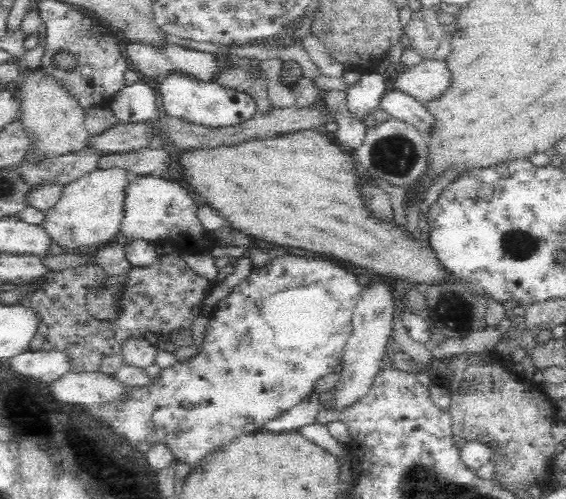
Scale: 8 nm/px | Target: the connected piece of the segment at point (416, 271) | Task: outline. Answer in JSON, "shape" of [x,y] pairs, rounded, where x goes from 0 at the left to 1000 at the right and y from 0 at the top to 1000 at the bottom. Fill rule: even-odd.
{"shape":[[[541,261],[541,263],[523,263],[523,267],[509,267],[509,271],[498,271],[491,275],[482,275],[477,279],[443,279],[429,289],[419,291],[419,293],[392,293],[387,297],[378,299],[362,299],[362,301],[323,301],[320,305],[311,305],[316,321],[316,333],[320,333],[320,341],[323,341],[323,351],[329,355],[329,363],[332,371],[343,375],[341,383],[346,383],[350,391],[345,389],[345,393],[350,397],[353,391],[357,391],[357,399],[364,403],[364,407],[355,409],[366,409],[367,413],[373,413],[383,427],[398,441],[401,443],[403,457],[408,457],[412,463],[424,465],[433,475],[443,473],[445,477],[454,477],[461,483],[470,483],[473,487],[488,487],[491,491],[509,491],[509,495],[534,495],[534,499],[544,499],[544,503],[558,503],[558,507],[576,507],[576,511],[587,511],[587,515],[597,515],[597,519],[608,519],[608,523],[618,523],[618,527],[625,527],[625,531],[633,531],[633,535],[643,535],[643,539],[650,539],[650,543],[657,543],[657,547],[668,547],[668,551],[682,551],[682,555],[693,555],[693,559],[708,559],[714,565],[716,573],[721,575],[754,575],[754,573],[765,573],[770,569],[793,569],[799,565],[813,565],[806,555],[802,555],[779,527],[774,519],[774,513],[770,511],[770,505],[763,499],[763,493],[756,487],[756,483],[735,483],[735,479],[730,479],[730,471],[724,473],[721,467],[717,467],[716,455],[707,455],[703,447],[686,447],[686,443],[664,443],[661,435],[657,435],[657,427],[647,419],[647,407],[643,407],[643,399],[640,399],[640,387],[636,387],[636,363],[633,363],[633,351],[629,351],[629,323],[625,321],[625,313],[620,305],[615,305],[610,301],[604,293],[601,293],[597,287],[592,287],[585,273],[578,271],[569,261]]]}

